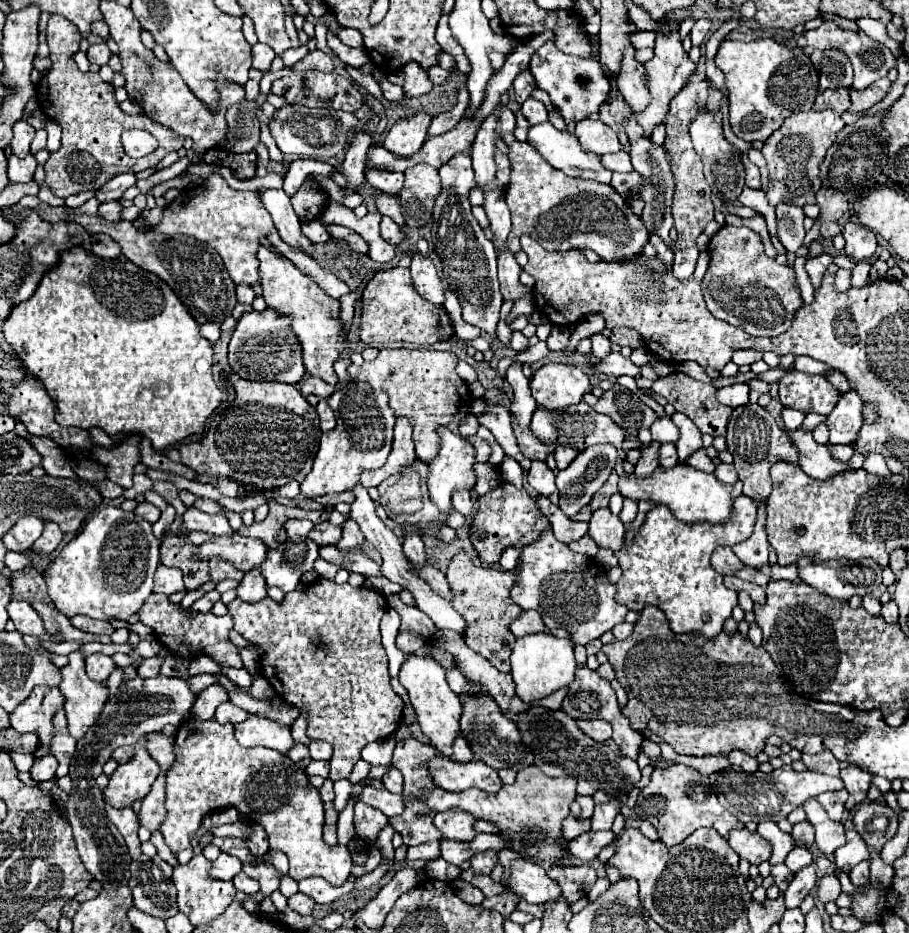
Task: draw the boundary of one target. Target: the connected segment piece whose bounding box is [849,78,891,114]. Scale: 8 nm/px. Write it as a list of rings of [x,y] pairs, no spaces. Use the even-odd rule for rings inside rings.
[[[879,78],[877,82],[873,82],[869,88],[865,90],[849,90],[849,96],[851,96],[851,106],[849,106],[849,112],[853,114],[859,114],[859,112],[865,112],[869,110],[871,106],[875,106],[877,102],[881,102],[885,98],[885,94],[889,92],[891,88],[891,80],[889,78]]]

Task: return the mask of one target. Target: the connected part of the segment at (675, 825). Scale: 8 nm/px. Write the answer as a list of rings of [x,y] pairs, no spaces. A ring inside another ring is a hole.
[[[683,764],[667,770],[653,770],[649,784],[639,792],[635,814],[637,818],[649,820],[655,826],[665,846],[675,846],[683,842],[689,834],[693,834],[699,828],[715,828],[723,838],[727,838],[733,828],[743,826],[731,812],[727,812],[719,804],[717,796],[709,788],[709,778],[699,774],[695,768]]]

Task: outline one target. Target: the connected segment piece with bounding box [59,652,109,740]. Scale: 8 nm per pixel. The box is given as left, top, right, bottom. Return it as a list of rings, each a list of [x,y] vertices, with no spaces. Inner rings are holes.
[[[79,652],[69,654],[69,666],[61,668],[61,674],[63,682],[59,690],[65,698],[69,732],[75,740],[81,740],[85,732],[97,722],[109,692],[105,684],[89,680],[85,674],[85,660]]]

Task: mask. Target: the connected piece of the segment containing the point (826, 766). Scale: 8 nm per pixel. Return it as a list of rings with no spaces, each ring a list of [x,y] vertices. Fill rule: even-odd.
[[[823,750],[819,754],[803,754],[801,758],[809,770],[817,770],[817,772],[823,772],[823,774],[829,774],[829,776],[839,776],[839,762],[835,760],[835,756],[831,756],[831,752]]]

